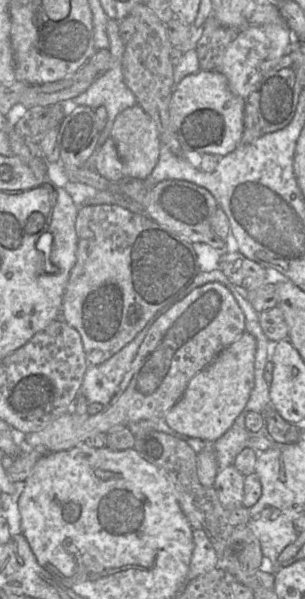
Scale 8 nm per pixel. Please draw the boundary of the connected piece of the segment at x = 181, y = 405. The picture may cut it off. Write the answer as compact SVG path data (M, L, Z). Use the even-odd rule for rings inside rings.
M243 332L223 349L207 367L188 383L181 399L168 411L165 422L174 431L188 437L214 443L234 423L246 406L254 386L257 343L249 332Z

